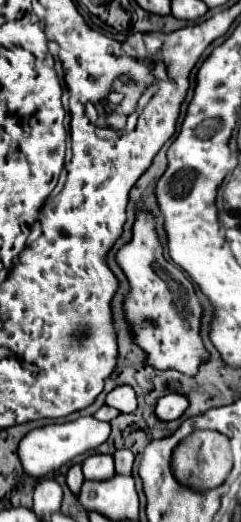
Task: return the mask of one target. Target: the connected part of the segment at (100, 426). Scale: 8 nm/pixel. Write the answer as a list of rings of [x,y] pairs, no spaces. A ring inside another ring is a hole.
[[[94,416],[88,418],[78,418],[74,422],[66,422],[66,424],[50,424],[44,428],[36,428],[32,432],[28,432],[18,446],[18,458],[22,464],[22,470],[28,476],[34,478],[42,478],[54,470],[58,470],[60,466],[68,464],[72,458],[92,452],[96,450],[100,444],[104,444],[110,436],[110,424],[108,422],[100,422]]]

